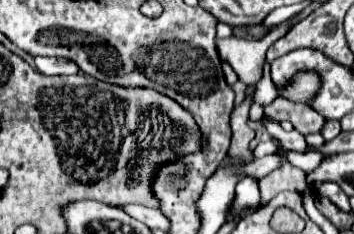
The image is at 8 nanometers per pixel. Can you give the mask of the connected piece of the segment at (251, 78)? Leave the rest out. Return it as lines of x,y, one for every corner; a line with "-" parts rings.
284,21
260,40
238,39
238,37
218,39
220,59
228,61
244,83
256,85
262,79
263,60
266,59
268,48
286,35
292,26
291,21

